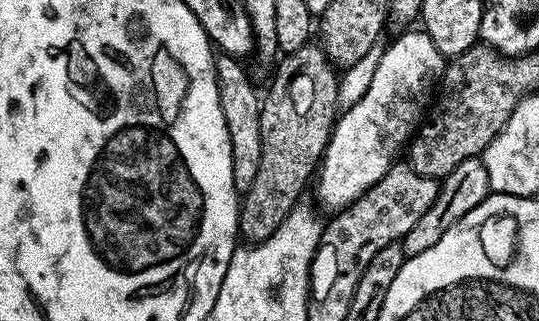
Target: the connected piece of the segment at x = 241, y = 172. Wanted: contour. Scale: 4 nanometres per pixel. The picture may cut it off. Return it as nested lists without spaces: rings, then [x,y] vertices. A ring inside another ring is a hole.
[[[215,55],[215,80],[217,97],[221,101],[221,113],[225,113],[225,125],[229,129],[229,145],[233,157],[233,185],[242,193],[253,185],[257,169],[261,166],[261,102],[260,92],[255,92],[247,71],[233,55]]]

